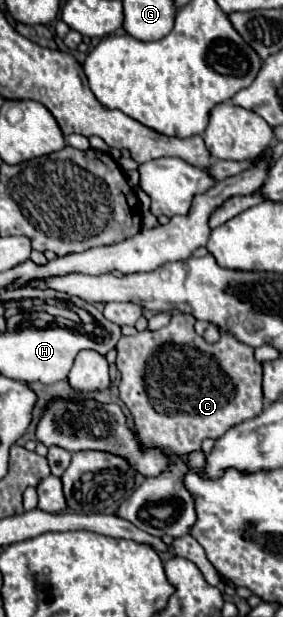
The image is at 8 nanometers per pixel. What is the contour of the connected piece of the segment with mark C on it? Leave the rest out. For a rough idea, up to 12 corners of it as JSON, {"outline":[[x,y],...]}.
{"outline":[[191,314],[117,344],[119,398],[169,458],[263,410],[253,348]]}

